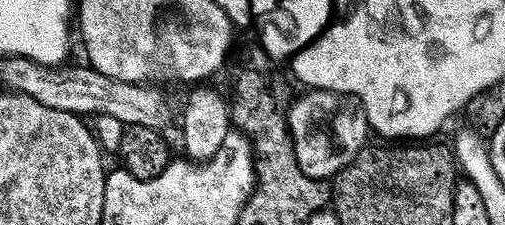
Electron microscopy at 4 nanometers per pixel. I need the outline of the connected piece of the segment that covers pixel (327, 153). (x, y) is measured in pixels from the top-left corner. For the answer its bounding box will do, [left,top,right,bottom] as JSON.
[286,90,371,181]

